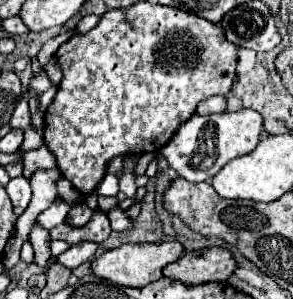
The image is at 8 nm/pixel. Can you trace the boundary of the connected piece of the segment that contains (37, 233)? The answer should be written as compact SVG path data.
M38 223L32 225L30 231L30 243L34 247L34 255L36 255L36 265L40 265L42 269L48 269L48 259L50 259L50 231L40 227Z

